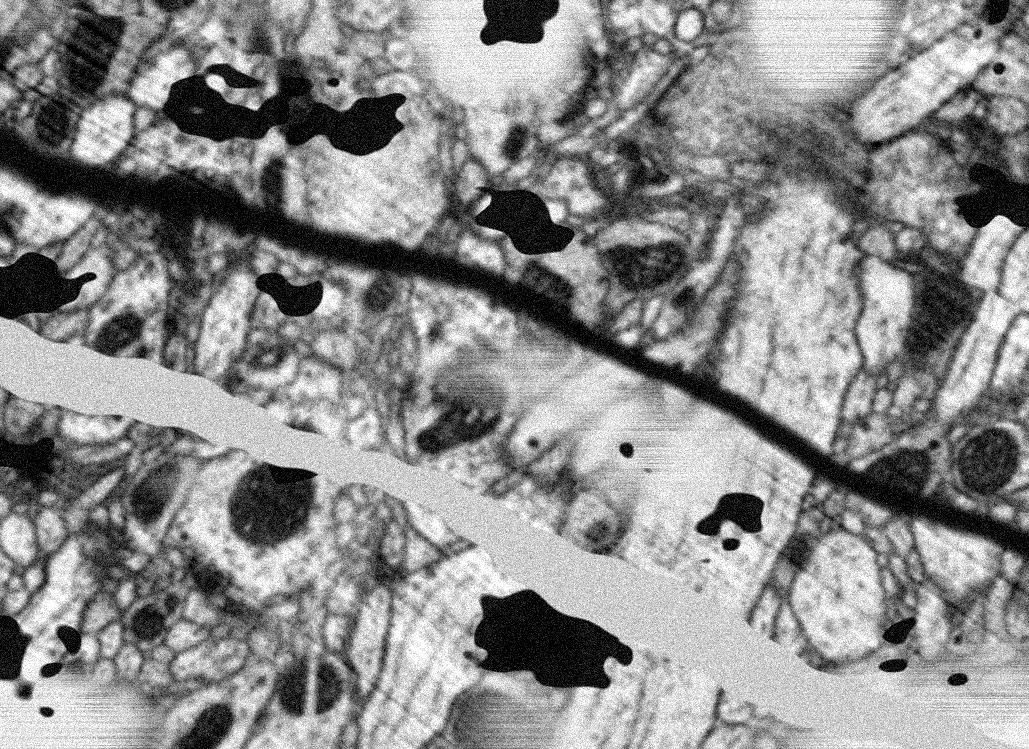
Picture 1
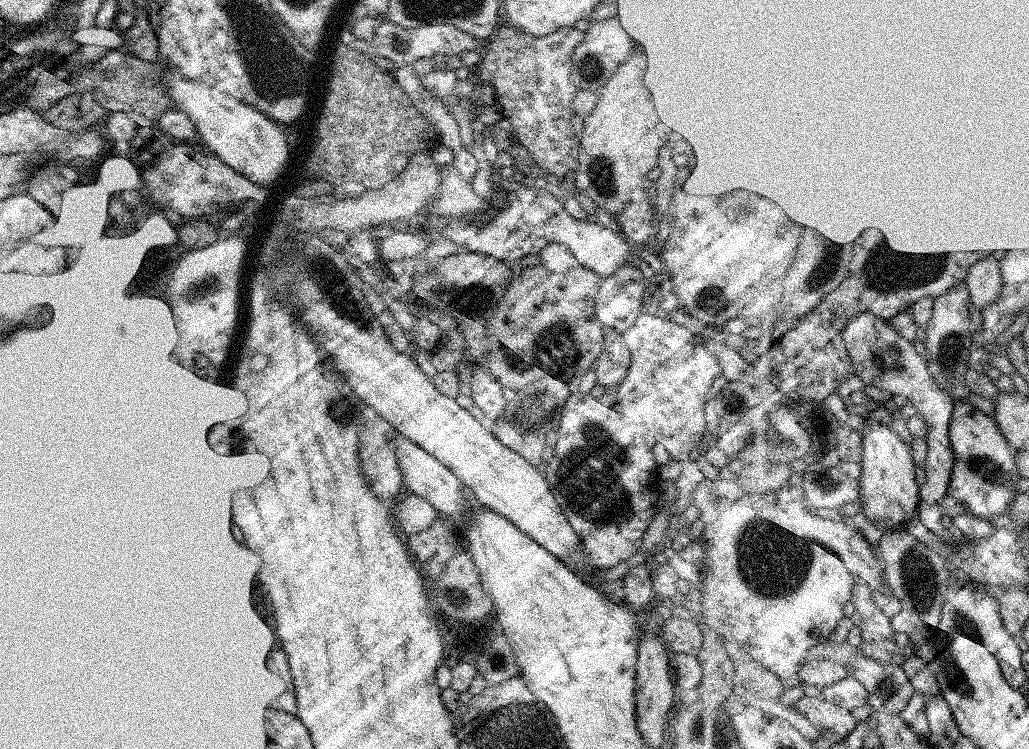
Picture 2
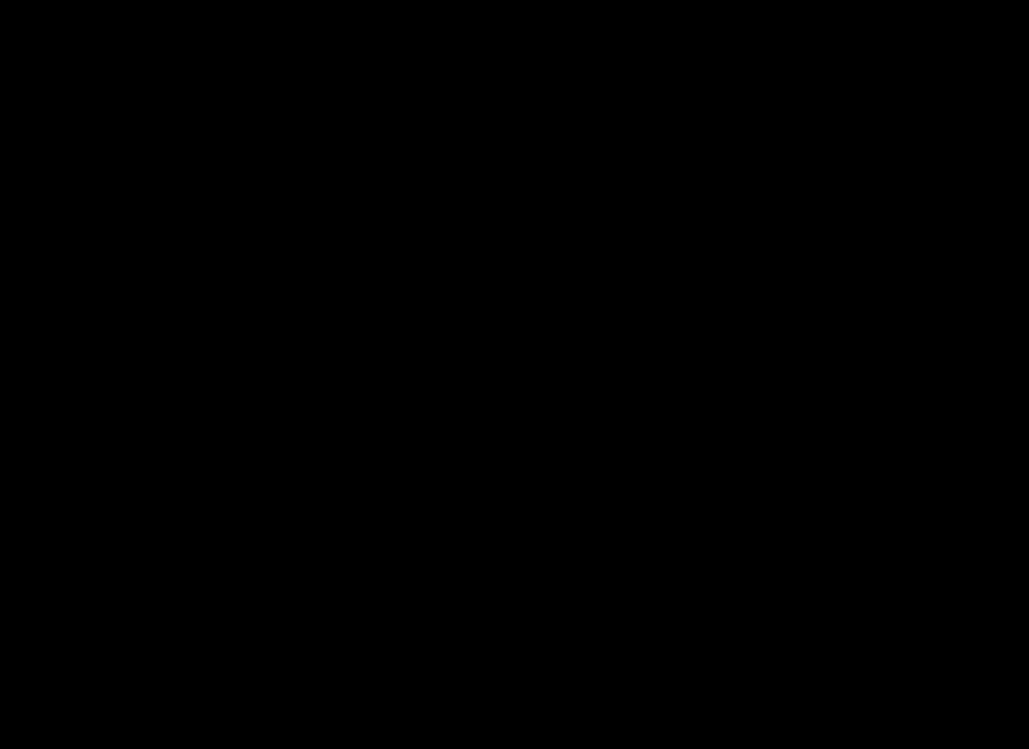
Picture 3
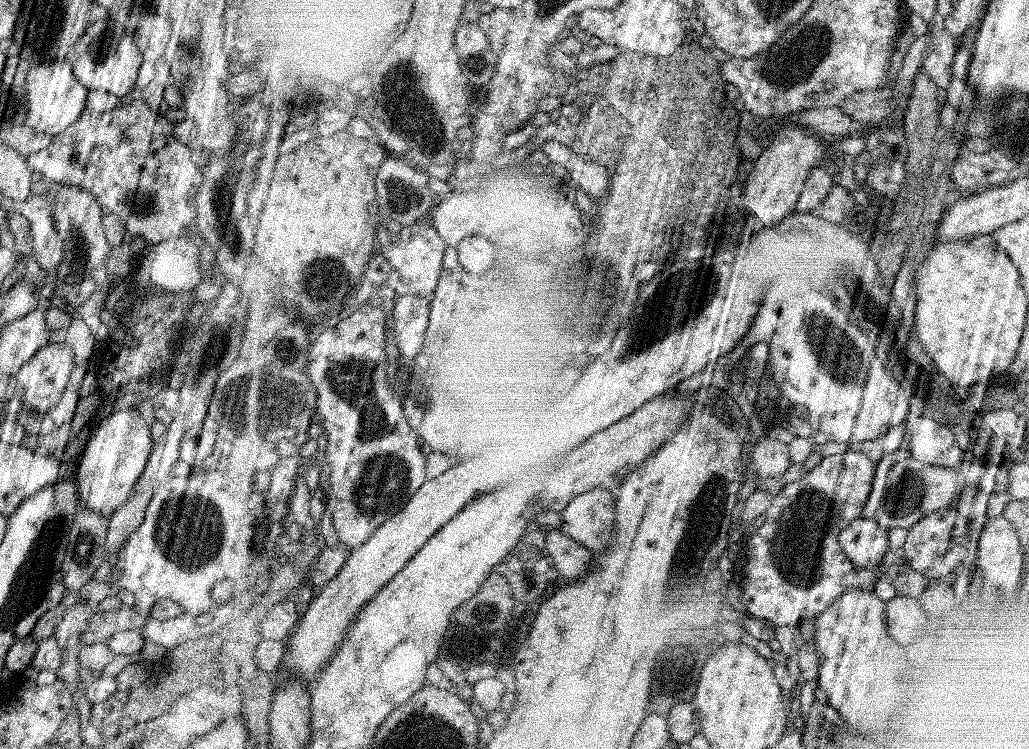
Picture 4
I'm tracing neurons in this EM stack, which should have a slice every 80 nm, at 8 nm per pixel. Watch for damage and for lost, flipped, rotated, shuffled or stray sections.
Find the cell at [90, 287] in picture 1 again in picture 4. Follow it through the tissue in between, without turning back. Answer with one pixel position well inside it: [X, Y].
[20, 340]

